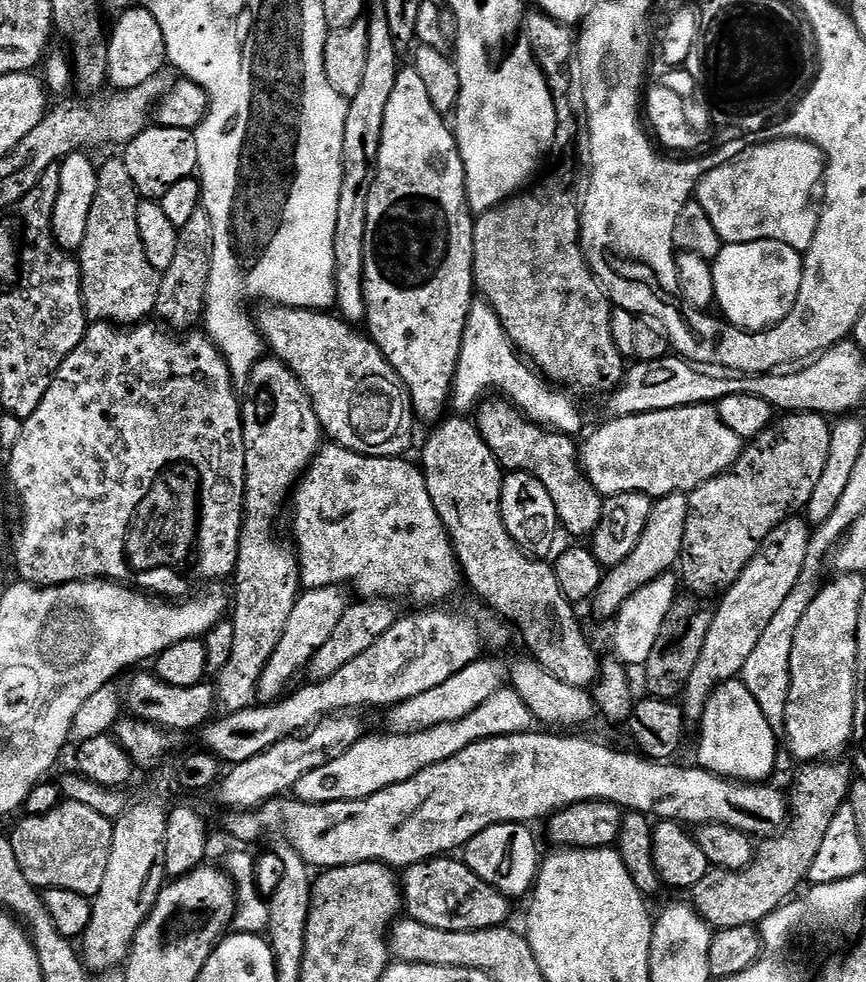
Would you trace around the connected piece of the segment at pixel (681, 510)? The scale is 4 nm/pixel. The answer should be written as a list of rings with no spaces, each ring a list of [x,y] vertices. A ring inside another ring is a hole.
[[[671,492],[668,496],[659,497],[655,501],[652,513],[644,520],[644,529],[634,550],[618,567],[611,569],[615,576],[628,576],[628,584],[624,584],[624,592],[620,592],[620,601],[630,598],[640,587],[669,571],[681,559],[684,550],[684,526],[688,517],[688,496],[683,492]]]

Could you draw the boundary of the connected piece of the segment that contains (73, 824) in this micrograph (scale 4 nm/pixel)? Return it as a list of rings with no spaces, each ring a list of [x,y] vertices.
[[[65,799],[63,803],[41,816],[26,817],[10,832],[14,855],[22,874],[37,890],[61,888],[92,898],[105,877],[113,821],[73,800]]]

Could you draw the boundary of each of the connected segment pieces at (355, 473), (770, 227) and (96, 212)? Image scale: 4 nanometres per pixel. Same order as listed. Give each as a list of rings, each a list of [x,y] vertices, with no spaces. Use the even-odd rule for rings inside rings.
[[[333,442],[327,446],[313,456],[290,500],[301,585],[314,589],[352,583],[364,598],[392,598],[388,596],[404,596],[409,592],[420,606],[439,605],[436,603],[446,599],[456,583],[461,583],[462,573],[453,542],[427,493],[423,471],[412,472],[411,466],[398,458],[363,456]]]
[[[760,142],[756,152],[740,156],[736,164],[705,171],[696,185],[694,200],[701,204],[724,244],[777,240],[796,249],[799,244],[808,244],[808,236],[812,236],[808,192],[812,192],[815,175],[821,172],[812,148],[799,145],[789,150],[788,144],[784,144],[784,148],[776,152],[776,148],[766,150],[764,142]]]
[[[104,190],[95,193],[86,222],[85,236],[78,249],[78,265],[82,301],[89,317],[100,322],[111,322],[116,326],[136,326],[153,315],[161,273],[152,269],[147,262],[143,242],[139,238],[135,211],[130,206],[128,209],[127,202],[118,193]]]

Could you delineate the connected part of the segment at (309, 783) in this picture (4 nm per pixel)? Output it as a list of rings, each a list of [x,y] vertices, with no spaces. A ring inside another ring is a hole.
[[[501,690],[490,697],[478,710],[466,718],[449,724],[425,728],[423,732],[403,734],[365,735],[346,754],[342,754],[329,765],[322,766],[300,779],[294,792],[297,799],[307,804],[329,804],[330,801],[361,800],[374,795],[378,790],[406,782],[422,770],[443,760],[454,758],[462,750],[474,746],[491,736],[513,736],[516,732],[527,732],[533,727],[534,719],[513,690]]]

